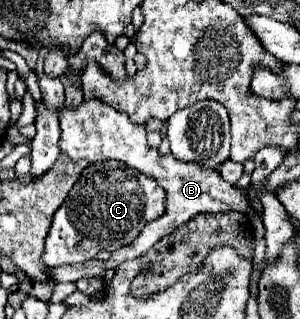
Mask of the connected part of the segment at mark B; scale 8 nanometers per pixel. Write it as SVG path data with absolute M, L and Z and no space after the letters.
M87 99L79 107L67 107L63 103L59 107L59 121L61 121L61 139L59 139L61 153L69 155L73 161L81 161L81 159L85 159L89 163L109 161L109 159L123 161L123 163L139 169L143 175L155 179L159 183L159 187L165 189L165 193L167 193L167 205L165 205L165 215L159 221L145 225L143 231L139 233L139 237L131 245L125 245L125 247L113 251L109 261L103 263L97 259L89 259L85 263L51 269L49 273L53 277L53 283L67 283L67 281L75 283L81 277L103 277L109 269L117 269L121 263L147 253L163 235L175 231L179 225L187 223L189 219L197 217L199 213L227 213L227 211L247 213L251 209L247 195L243 191L239 191L235 185L227 183L217 169L209 169L209 167L197 165L197 163L179 161L173 157L173 153L161 155L155 147L149 147L145 125L133 123L127 113L117 111L115 107L105 105L99 99Z

